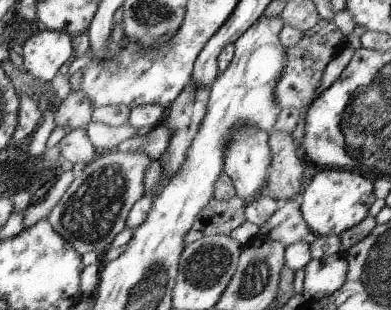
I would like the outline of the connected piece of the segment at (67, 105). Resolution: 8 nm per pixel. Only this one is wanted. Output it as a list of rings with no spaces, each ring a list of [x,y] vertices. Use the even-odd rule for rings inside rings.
[[[69,92],[54,109],[53,123],[55,127],[65,127],[69,130],[84,128],[90,122],[92,110],[82,92]]]

